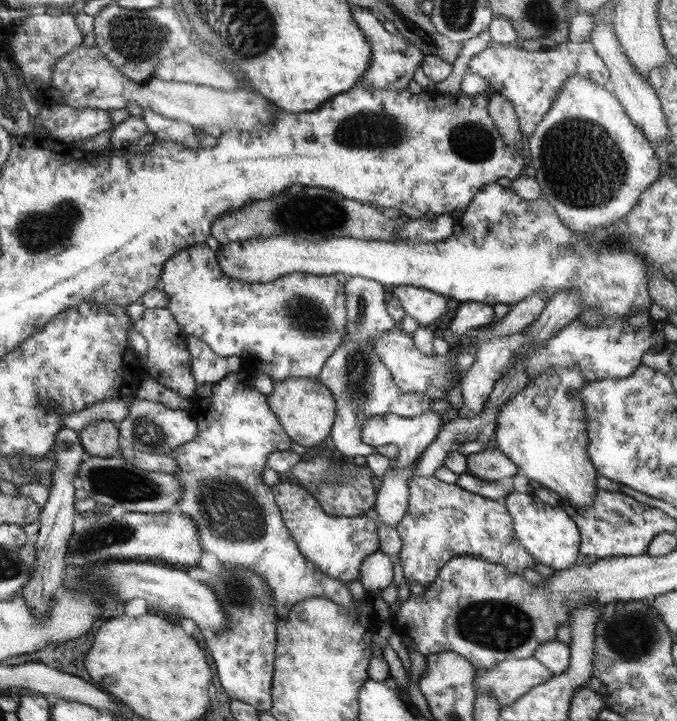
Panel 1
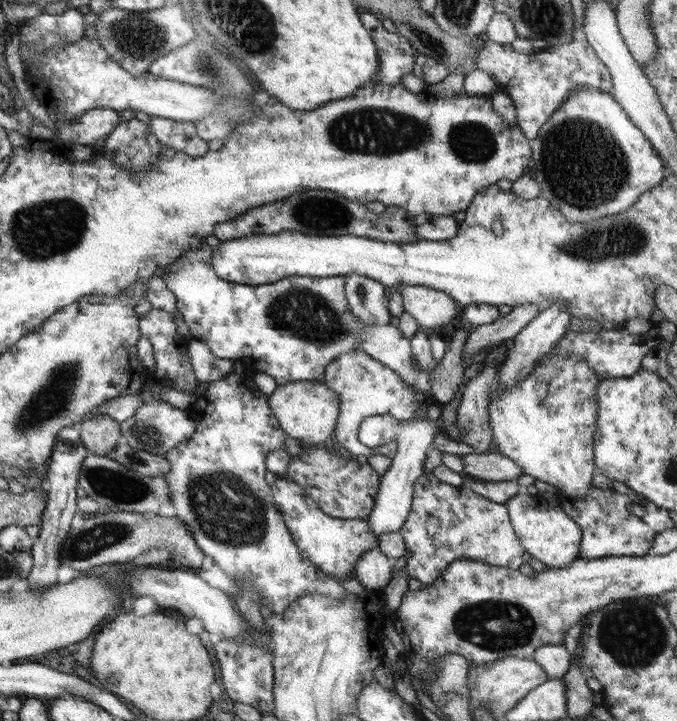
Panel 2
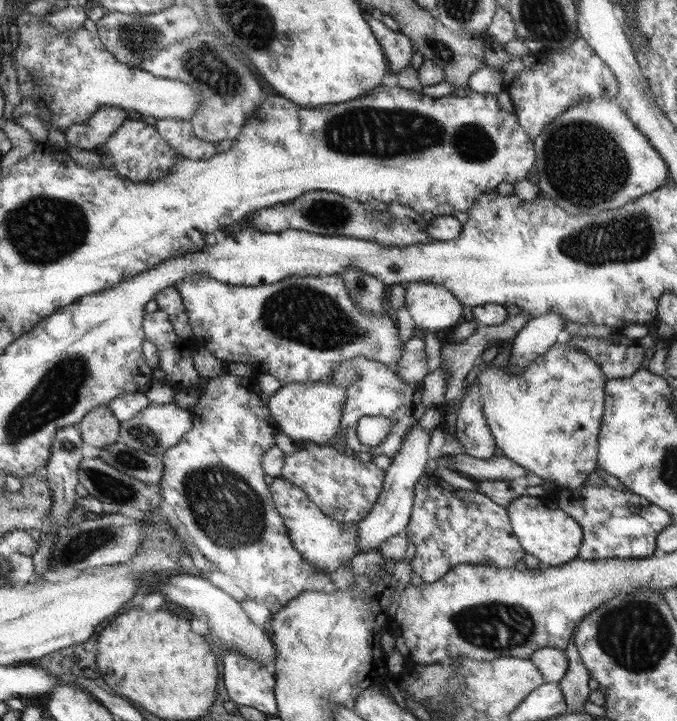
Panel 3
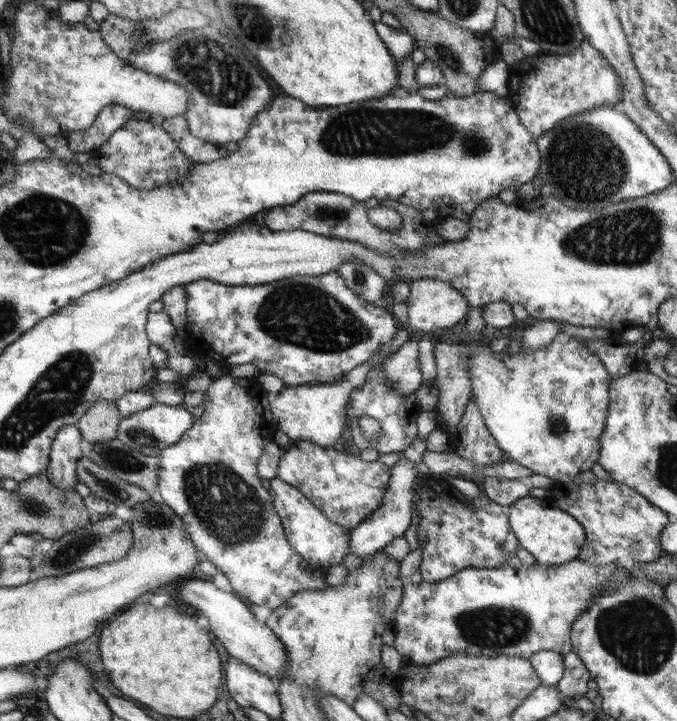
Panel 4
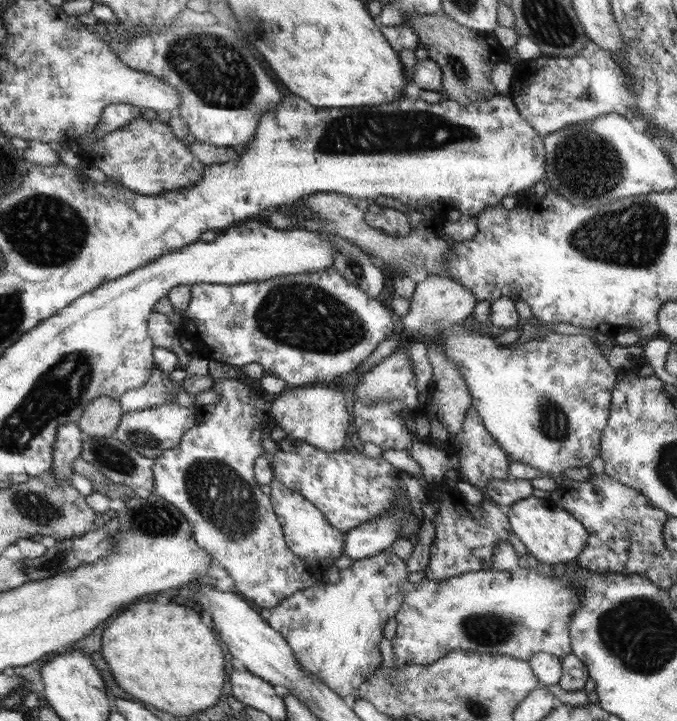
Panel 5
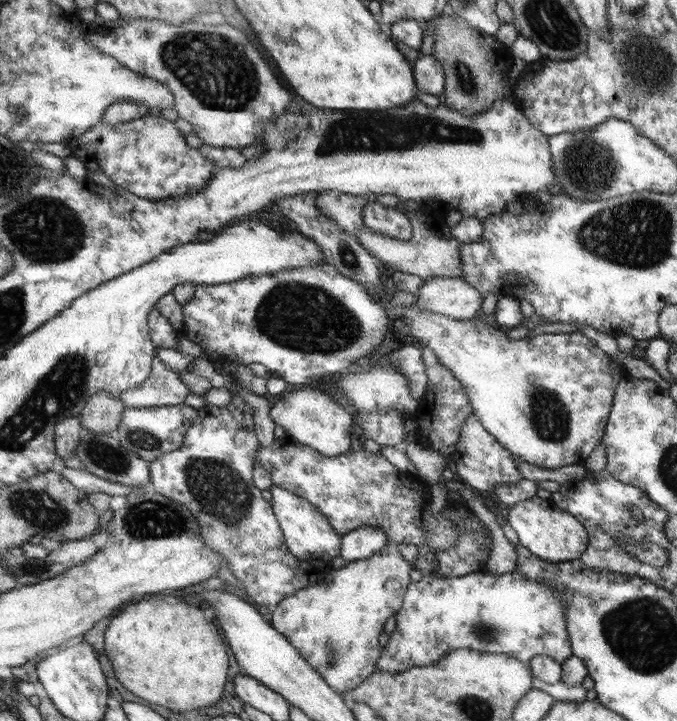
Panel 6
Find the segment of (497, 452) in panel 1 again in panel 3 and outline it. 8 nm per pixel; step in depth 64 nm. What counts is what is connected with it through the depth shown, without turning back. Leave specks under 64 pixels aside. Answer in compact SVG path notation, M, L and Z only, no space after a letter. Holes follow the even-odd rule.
M498 453L492 458L479 459L469 454L436 454L430 459L432 468L448 468L477 482L484 480L518 480L526 477L528 471L516 464L510 457Z

